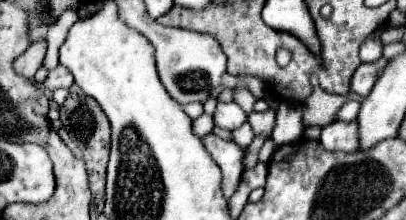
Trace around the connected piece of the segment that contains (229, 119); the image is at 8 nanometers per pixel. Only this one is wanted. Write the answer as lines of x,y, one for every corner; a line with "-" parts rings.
218,103
216,113
214,113
214,123
222,129
230,129
234,131
236,127
240,127
246,121
246,113
242,111
242,107
238,103

